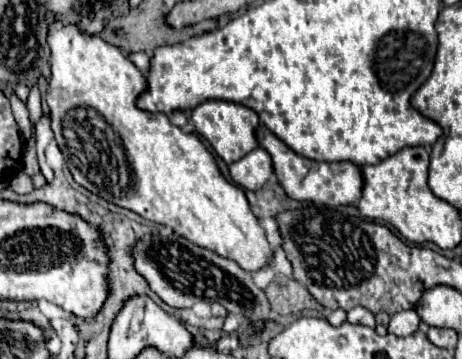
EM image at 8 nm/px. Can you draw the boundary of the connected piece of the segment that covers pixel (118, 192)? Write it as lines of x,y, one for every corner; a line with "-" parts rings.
58,20
50,28
48,42
52,48
52,78
48,80
46,102
50,106
54,138
64,154
72,178
106,202
128,208
156,224
170,226
178,236
234,260
246,272
266,268
272,262
272,248
266,240
264,228
252,214
244,192
224,178
216,158
194,134
184,134
164,112
144,112
136,108
136,96
148,88
148,82
146,76
120,52
120,48
106,44
98,36
80,32
78,26
64,26

